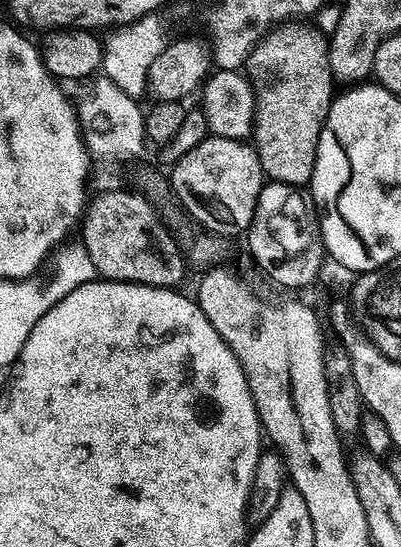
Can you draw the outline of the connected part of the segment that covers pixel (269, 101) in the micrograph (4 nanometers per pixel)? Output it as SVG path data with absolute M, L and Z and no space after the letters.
M288 20L280 23L259 39L257 47L249 53L243 67L253 87L252 145L259 156L261 171L266 179L288 186L305 188L313 181L317 159L317 145L329 106L335 97L335 83L329 63L329 40L316 25L305 20Z

